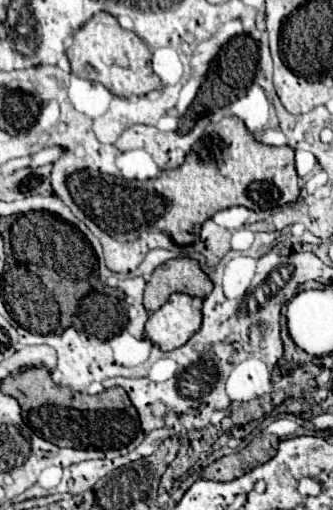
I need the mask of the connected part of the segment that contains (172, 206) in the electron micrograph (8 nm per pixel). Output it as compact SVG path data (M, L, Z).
M230 116L230 118L222 118L216 124L212 122L204 130L204 136L192 146L192 150L188 152L182 166L178 166L174 170L164 170L154 180L144 180L144 182L134 180L134 182L116 184L116 182L110 182L106 176L102 176L98 172L78 170L72 176L68 176L66 186L68 186L70 196L78 204L78 208L100 230L110 234L114 240L128 242L130 240L130 224L132 224L132 230L136 230L136 232L156 228L160 232L166 232L176 244L188 246L200 234L200 226L224 208L244 206L244 208L250 208L254 212L260 212L260 210L270 210L270 208L294 202L300 194L300 186L298 186L296 168L292 164L292 156L294 156L294 150L290 146L274 148L274 146L258 144L252 138L252 134L246 130L244 122L236 116Z

